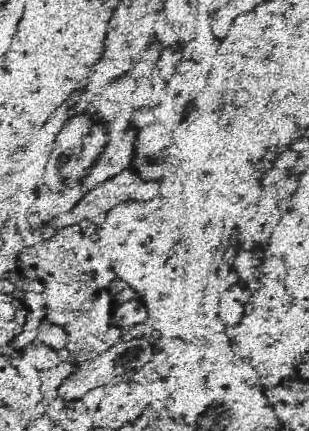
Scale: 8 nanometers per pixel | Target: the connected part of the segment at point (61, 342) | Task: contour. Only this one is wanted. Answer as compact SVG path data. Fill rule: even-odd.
M52 324L50 328L42 328L38 340L44 342L44 344L48 344L48 346L52 346L54 350L64 348L64 346L68 344L68 342L66 342L66 334L64 334L58 326L54 326L54 324Z

